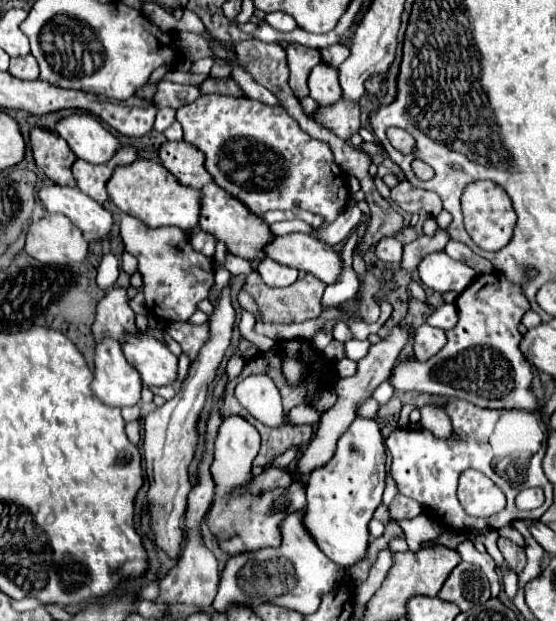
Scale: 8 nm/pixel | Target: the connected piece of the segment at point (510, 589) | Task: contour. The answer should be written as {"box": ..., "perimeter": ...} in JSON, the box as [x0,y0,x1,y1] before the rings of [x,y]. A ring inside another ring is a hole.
{"box":[501,570,518,600],"perimeter":[[[501,570],[501,572],[504,591],[513,600],[518,592],[518,575],[512,571]]]}

